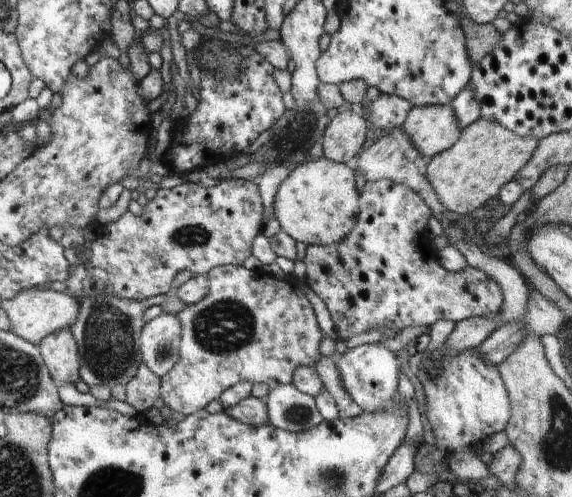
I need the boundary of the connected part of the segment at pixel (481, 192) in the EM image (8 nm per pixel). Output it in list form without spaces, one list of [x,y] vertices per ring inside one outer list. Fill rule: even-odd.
[[[480,118],[461,130],[458,141],[450,149],[428,160],[426,174],[440,204],[448,212],[468,216],[498,196],[504,184],[514,180],[518,170],[532,158],[537,145],[535,139],[515,136],[497,123]]]

